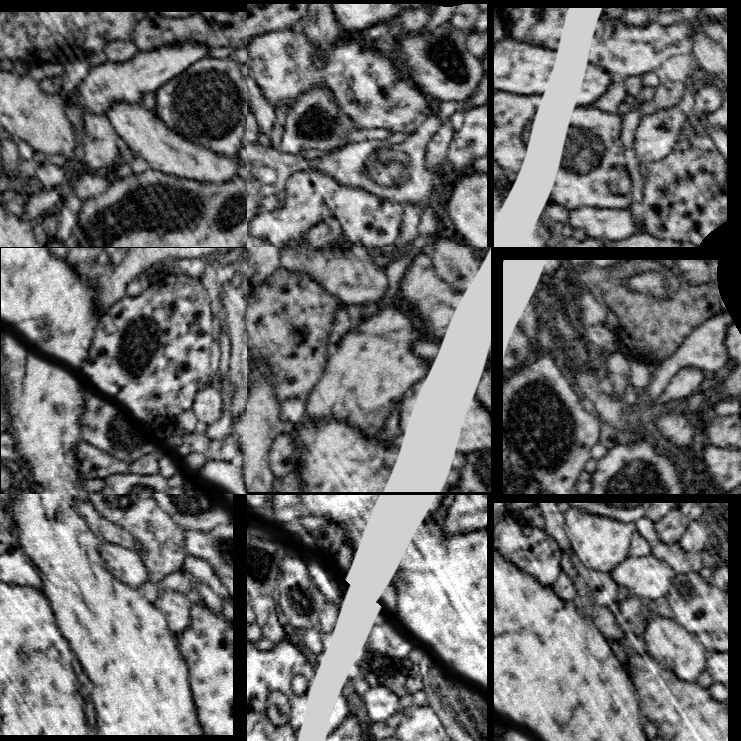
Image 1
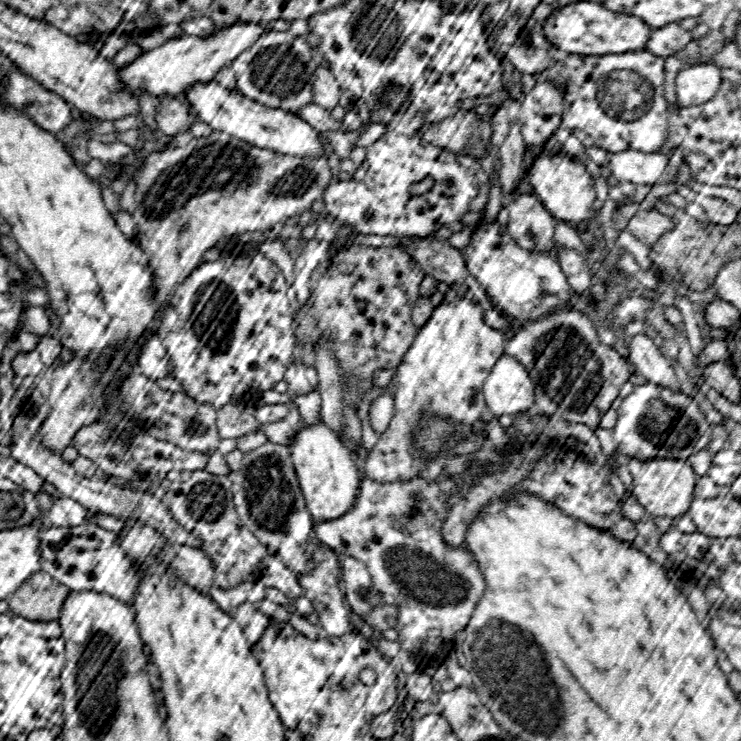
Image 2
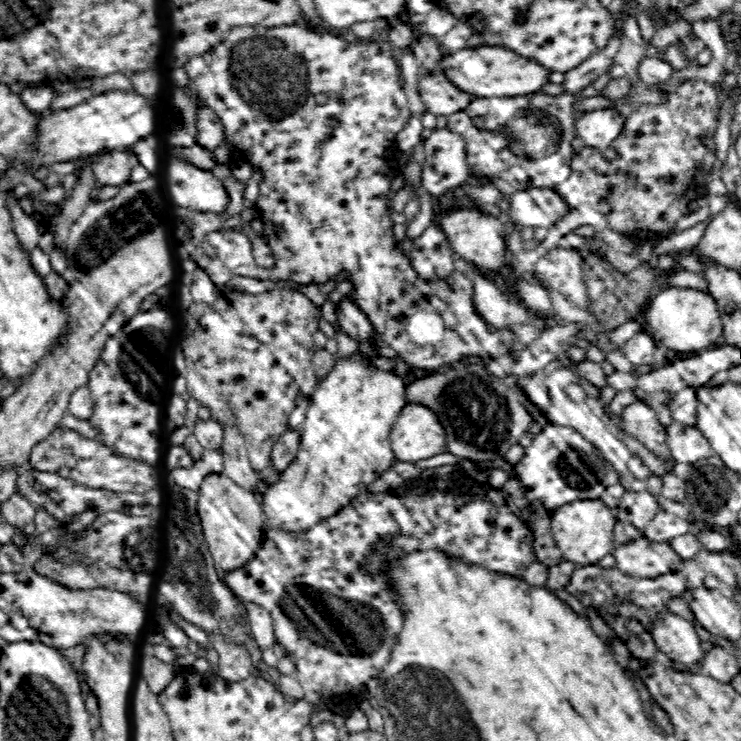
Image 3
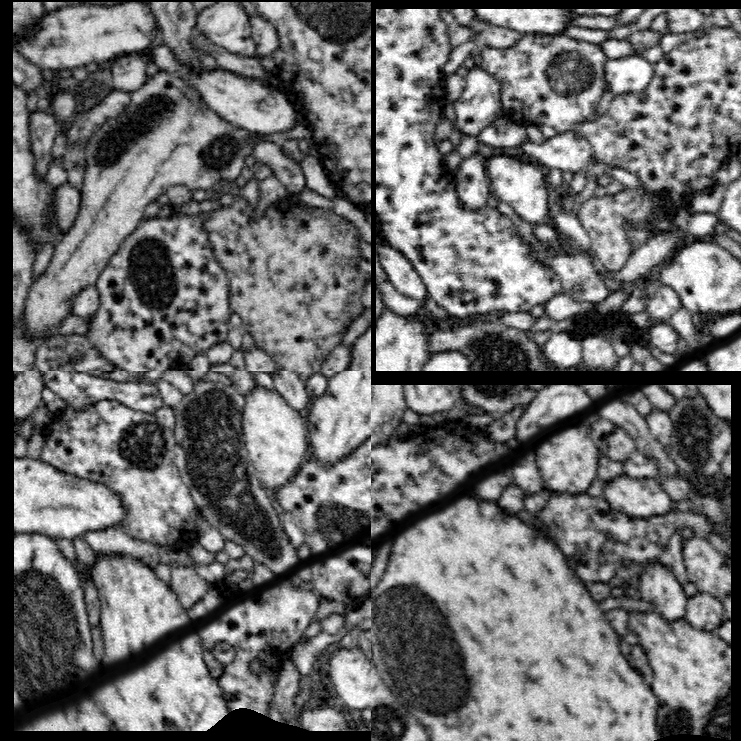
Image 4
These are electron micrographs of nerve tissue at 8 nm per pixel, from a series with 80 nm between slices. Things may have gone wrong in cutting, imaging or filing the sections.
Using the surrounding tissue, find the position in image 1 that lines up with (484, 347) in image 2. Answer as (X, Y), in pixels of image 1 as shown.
(401, 375)

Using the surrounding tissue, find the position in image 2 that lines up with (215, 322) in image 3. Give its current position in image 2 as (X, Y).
(321, 278)

